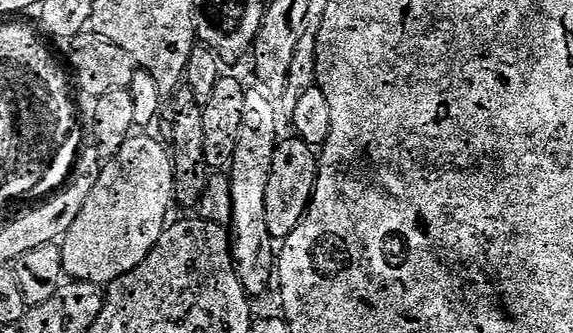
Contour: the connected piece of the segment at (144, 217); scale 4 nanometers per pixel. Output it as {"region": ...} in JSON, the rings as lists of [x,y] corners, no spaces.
{"region":[[[131,137],[111,159],[105,160],[100,179],[84,203],[80,215],[70,223],[59,250],[63,274],[95,287],[106,287],[126,275],[154,248],[167,230],[166,214],[174,203],[174,156],[171,148],[154,139]]]}

